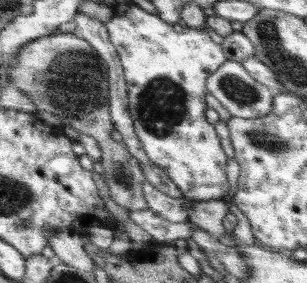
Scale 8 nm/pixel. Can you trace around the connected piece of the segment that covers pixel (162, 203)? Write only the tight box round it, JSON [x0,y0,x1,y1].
[143,180,194,223]

